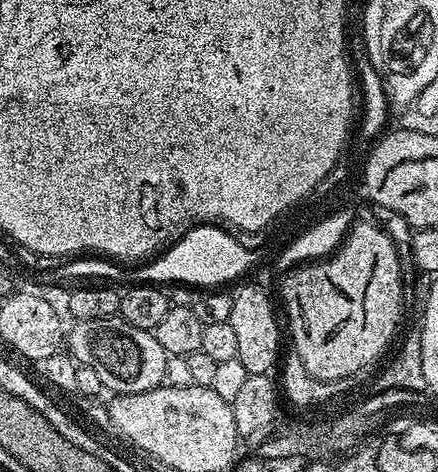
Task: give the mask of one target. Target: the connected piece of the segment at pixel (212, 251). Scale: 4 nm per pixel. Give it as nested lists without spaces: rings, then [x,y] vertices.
[[[195,225],[171,243],[154,262],[136,270],[119,269],[119,283],[164,284],[182,282],[194,288],[214,288],[224,282],[237,281],[256,260],[255,254],[227,229],[217,225]]]

